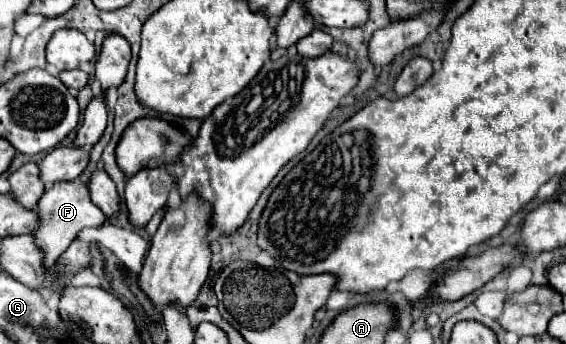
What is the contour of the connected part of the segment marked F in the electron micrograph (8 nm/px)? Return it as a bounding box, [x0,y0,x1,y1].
[33,181,105,265]

